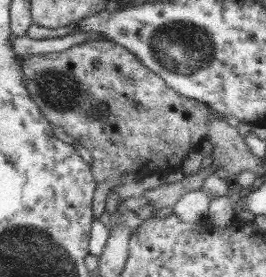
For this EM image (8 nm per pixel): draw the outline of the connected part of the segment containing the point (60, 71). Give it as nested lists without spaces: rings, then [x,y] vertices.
[[[110,40],[82,42],[56,53],[30,54],[24,58],[22,68],[25,86],[45,118],[76,138],[90,153],[90,171],[98,183],[113,177],[130,181],[137,173],[164,175],[180,171],[187,153],[198,150],[199,144],[206,138],[210,109],[195,99],[178,95],[142,65],[136,55]]]

